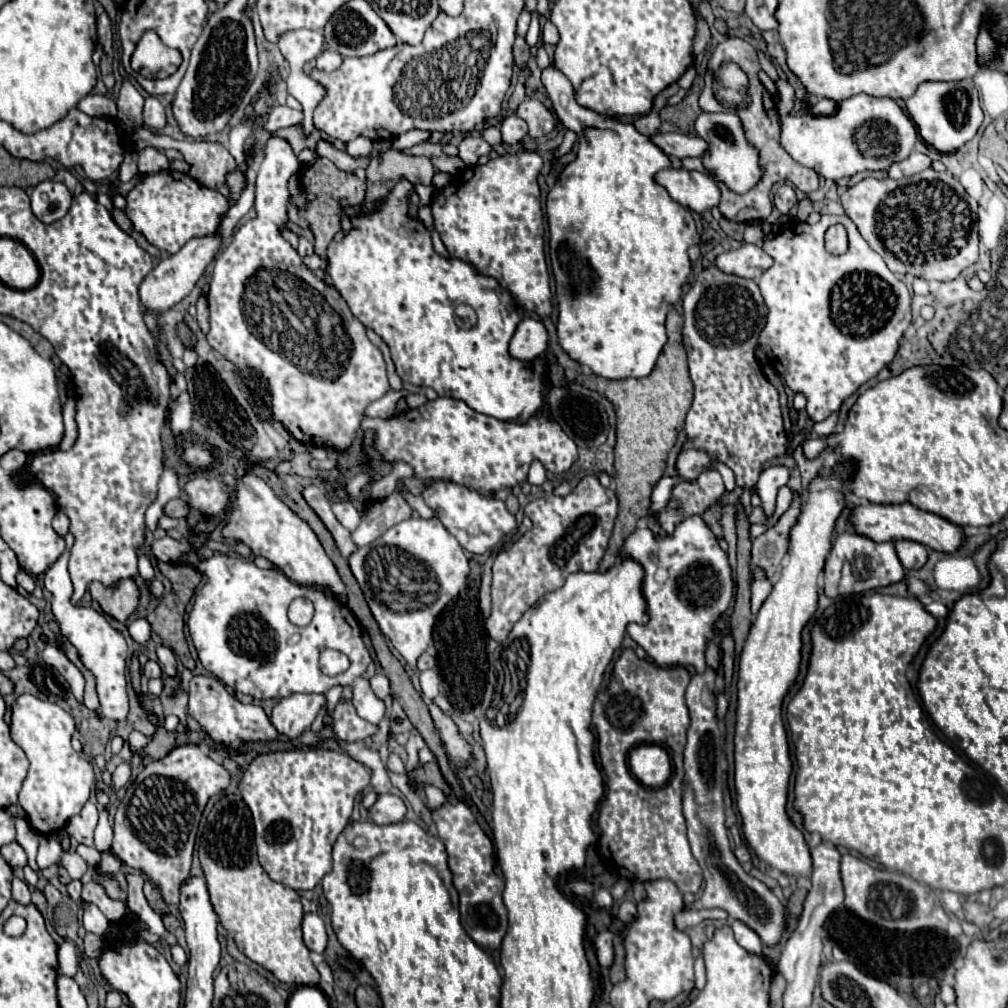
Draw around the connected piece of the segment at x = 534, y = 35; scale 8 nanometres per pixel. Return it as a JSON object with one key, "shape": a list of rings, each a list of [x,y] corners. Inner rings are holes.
{"shape":[[[533,12],[531,15],[531,22],[529,25],[529,30],[525,36],[525,40],[530,48],[536,47],[540,39],[540,24],[539,18],[537,18],[537,12]]]}

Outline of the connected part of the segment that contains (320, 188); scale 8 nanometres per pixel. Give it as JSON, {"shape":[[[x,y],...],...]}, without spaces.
{"shape":[[[319,157],[313,167],[303,167],[299,171],[299,179],[301,179],[303,189],[315,195],[315,201],[311,201],[309,207],[301,211],[301,215],[307,219],[315,235],[315,253],[321,257],[327,257],[327,245],[339,233],[339,227],[343,223],[343,209],[355,207],[363,201],[365,181],[359,181],[357,175],[347,175],[339,171],[329,159],[323,159],[323,157]]]}

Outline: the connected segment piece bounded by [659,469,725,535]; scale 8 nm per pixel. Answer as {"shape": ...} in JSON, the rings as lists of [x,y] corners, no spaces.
{"shape":[[[705,471],[695,483],[679,483],[673,489],[669,505],[659,513],[659,523],[667,535],[675,531],[677,523],[691,515],[701,515],[711,505],[717,505],[725,493],[723,479],[719,471]]]}

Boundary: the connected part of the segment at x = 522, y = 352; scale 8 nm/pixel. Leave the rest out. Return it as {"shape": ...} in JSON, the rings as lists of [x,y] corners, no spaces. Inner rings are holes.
{"shape":[[[525,317],[519,323],[519,327],[511,339],[509,351],[515,359],[531,361],[547,351],[547,341],[549,341],[549,337],[547,337],[545,325],[539,319]]]}

